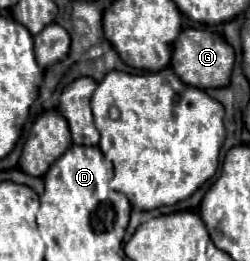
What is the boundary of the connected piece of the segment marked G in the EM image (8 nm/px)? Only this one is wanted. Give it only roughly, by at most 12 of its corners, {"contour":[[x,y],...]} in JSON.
{"contour":[[188,28],[172,68],[200,90],[228,86],[232,46],[212,30]]}

